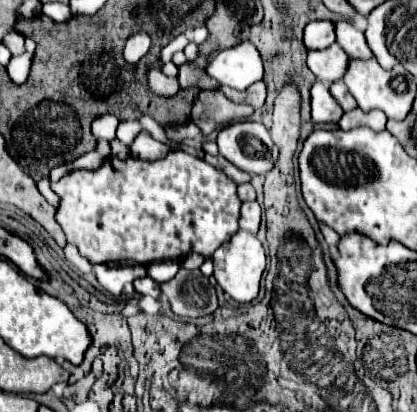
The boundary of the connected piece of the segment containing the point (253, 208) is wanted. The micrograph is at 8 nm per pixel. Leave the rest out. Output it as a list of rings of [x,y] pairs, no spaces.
[[[242,203],[242,215],[240,215],[240,229],[250,231],[250,233],[258,233],[260,227],[260,205],[254,203]]]

